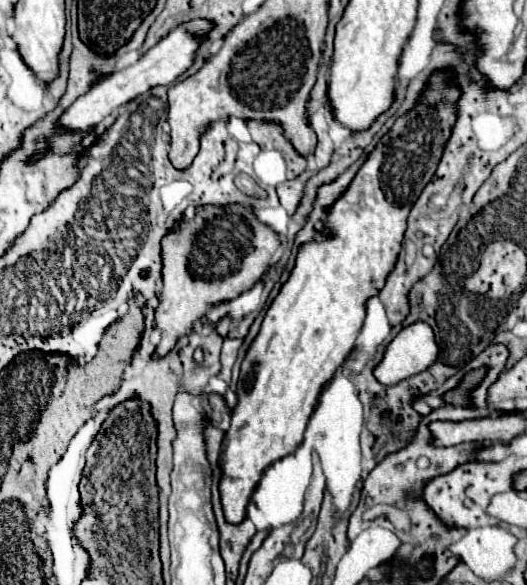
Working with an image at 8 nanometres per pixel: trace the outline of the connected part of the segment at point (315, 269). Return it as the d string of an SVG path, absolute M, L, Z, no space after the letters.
M436 69L430 75L428 89L418 97L416 107L398 117L394 127L378 141L374 151L368 153L350 185L330 207L326 207L324 225L320 227L322 239L308 241L298 247L294 269L268 307L262 327L240 365L240 383L236 389L238 401L232 409L230 429L224 435L220 457L220 467L224 471L220 481L220 499L230 523L240 523L244 519L246 503L260 481L262 471L284 455L294 453L294 449L302 443L308 419L324 383L334 375L336 367L354 347L366 315L364 303L384 285L384 275L388 275L400 251L408 211L432 179L442 159L444 145L452 135L452 127L458 117L458 99L462 95L462 89L454 79L456 75L452 69Z

